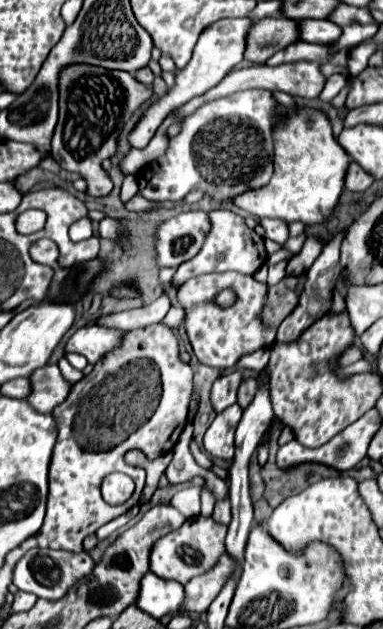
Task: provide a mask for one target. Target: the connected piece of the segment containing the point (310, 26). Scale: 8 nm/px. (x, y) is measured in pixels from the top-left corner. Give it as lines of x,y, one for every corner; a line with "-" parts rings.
304,19
304,21
300,21
300,27
304,29
302,41
308,41
308,43
332,45
342,35
342,29
336,23
332,23
330,19

